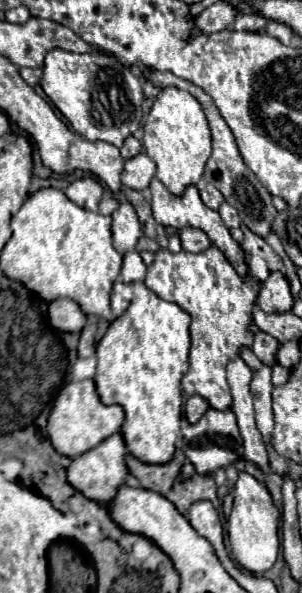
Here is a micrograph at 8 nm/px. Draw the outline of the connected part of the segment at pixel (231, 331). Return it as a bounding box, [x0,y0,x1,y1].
[145,246,259,408]

